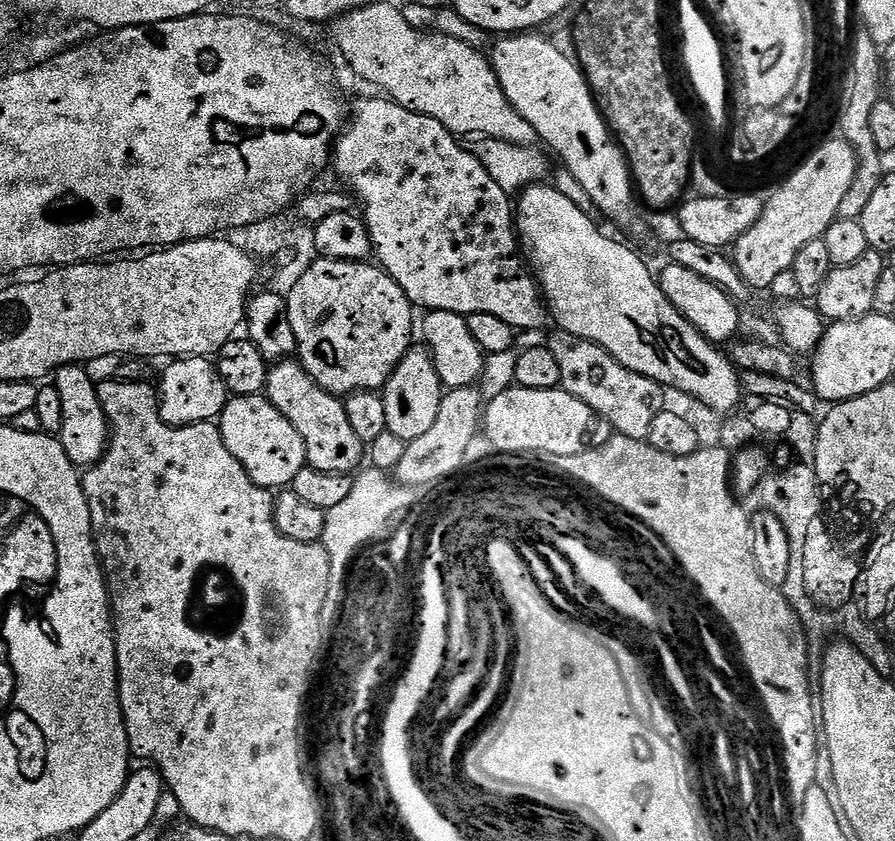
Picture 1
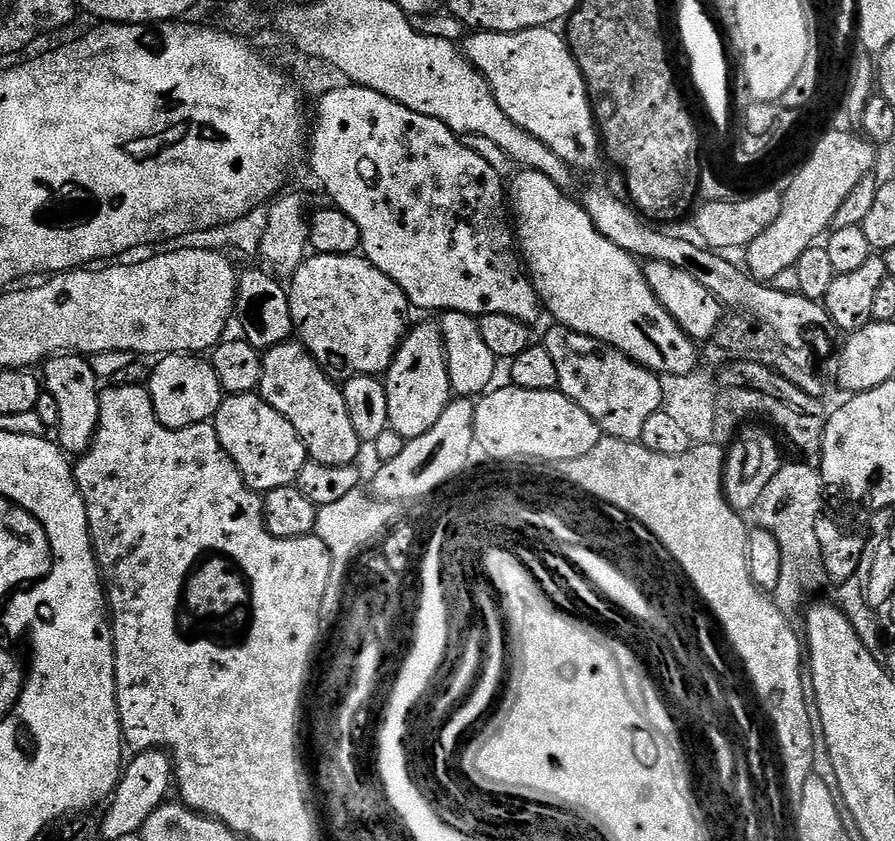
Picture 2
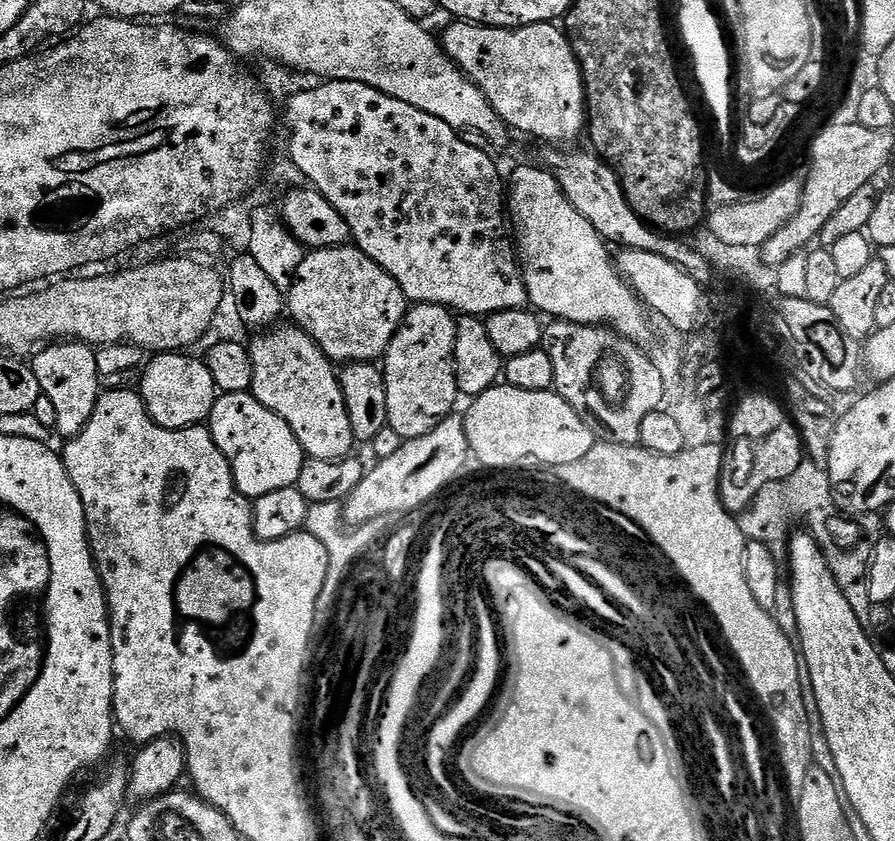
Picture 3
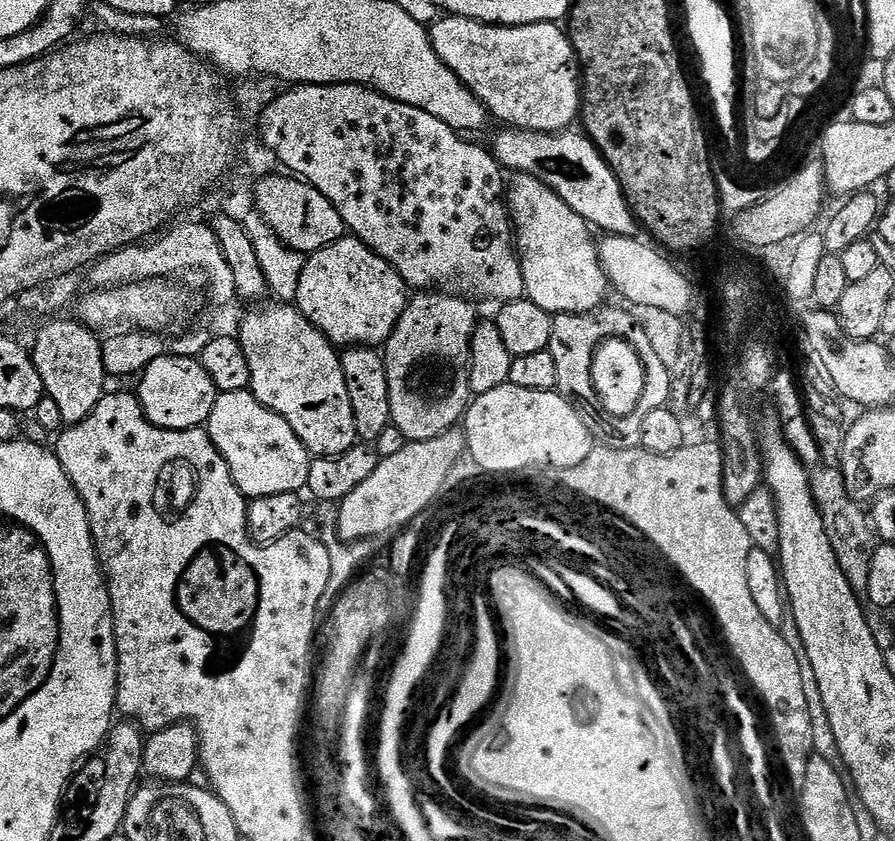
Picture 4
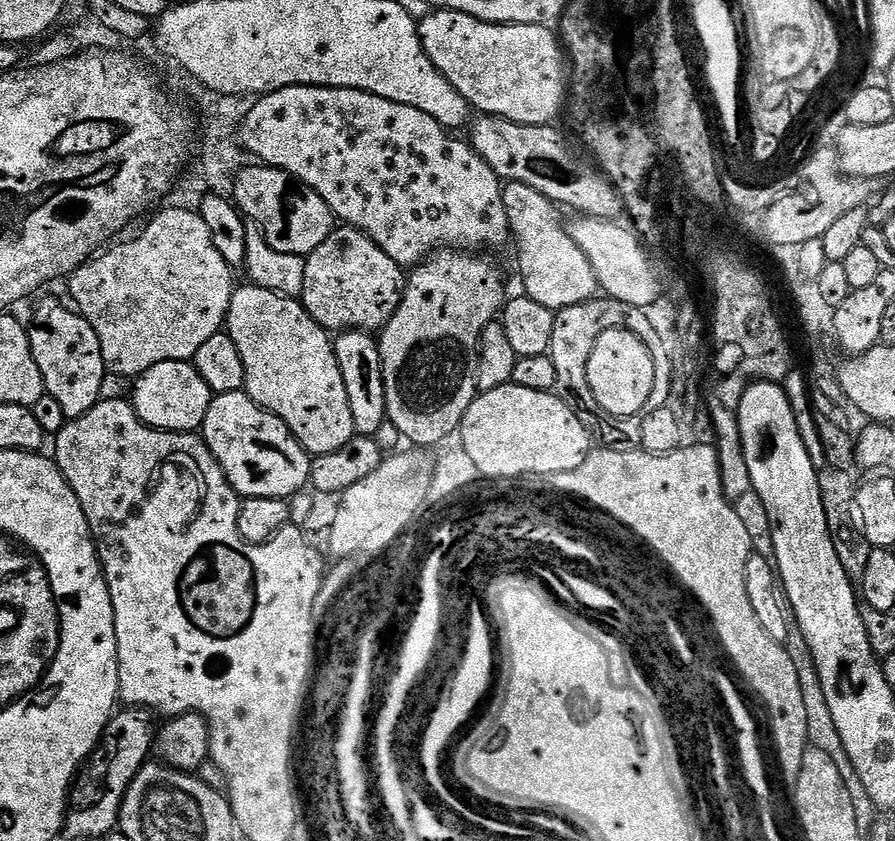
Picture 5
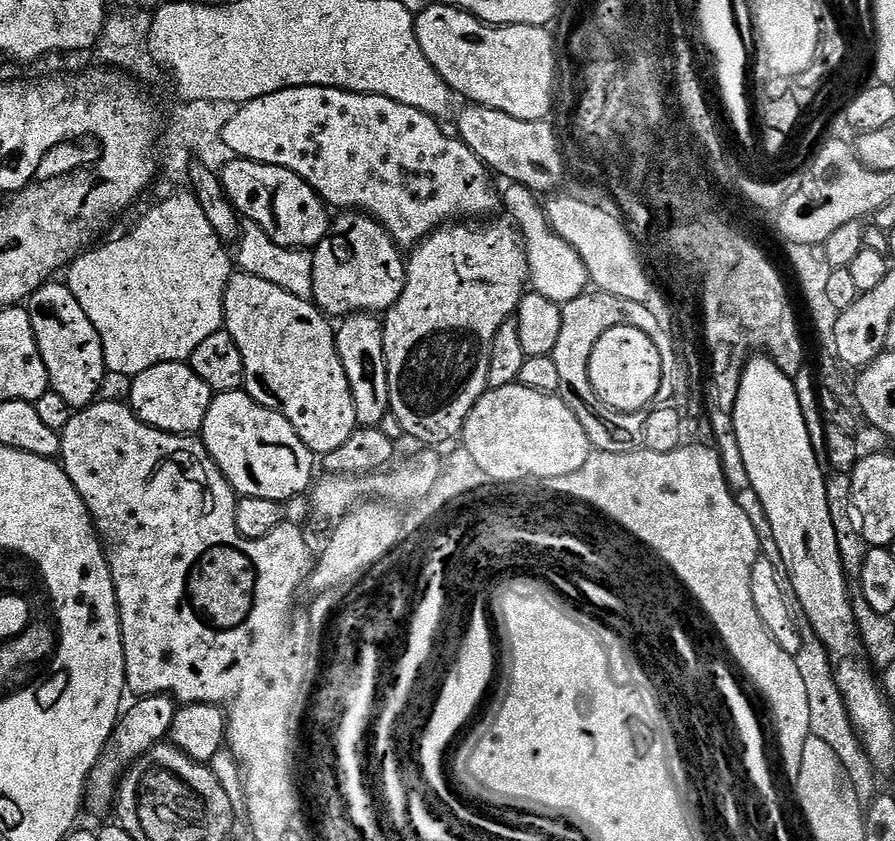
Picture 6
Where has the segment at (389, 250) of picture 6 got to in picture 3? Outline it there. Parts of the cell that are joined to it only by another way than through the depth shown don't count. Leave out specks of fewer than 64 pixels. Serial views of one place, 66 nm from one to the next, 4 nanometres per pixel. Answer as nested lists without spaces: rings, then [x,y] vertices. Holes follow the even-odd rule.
[[[355,246],[338,248],[318,248],[305,255],[301,266],[296,270],[290,293],[286,298],[286,308],[294,319],[295,327],[317,343],[329,359],[340,366],[376,362],[387,353],[396,331],[410,311],[410,301],[404,296],[398,282],[378,266],[362,250]]]

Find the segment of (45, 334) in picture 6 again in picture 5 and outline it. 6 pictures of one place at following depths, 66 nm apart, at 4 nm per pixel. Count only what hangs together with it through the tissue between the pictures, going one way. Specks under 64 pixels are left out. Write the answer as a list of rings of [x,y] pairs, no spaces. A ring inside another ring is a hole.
[[[48,298],[37,306],[27,327],[31,352],[34,354],[38,368],[42,371],[45,393],[58,402],[67,421],[88,413],[99,403],[102,378],[107,372],[97,332],[80,312],[69,308],[62,306],[54,298]]]

